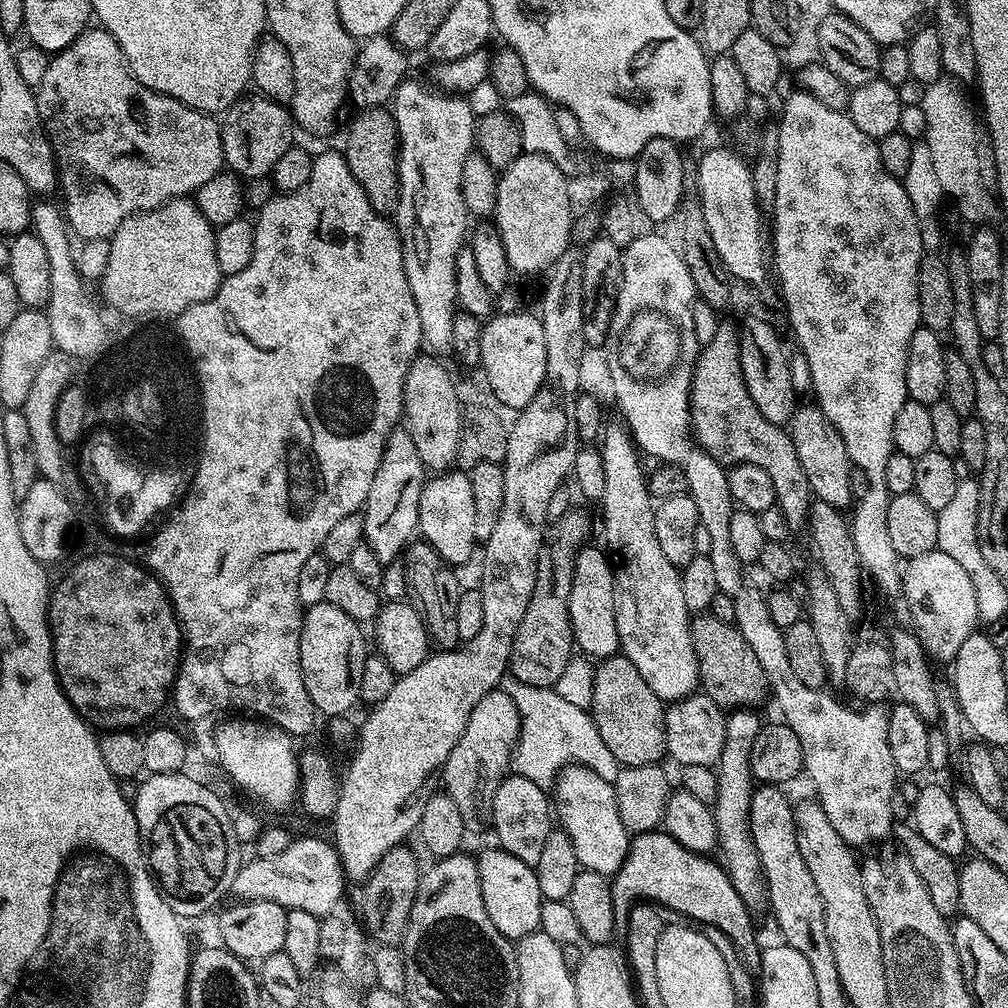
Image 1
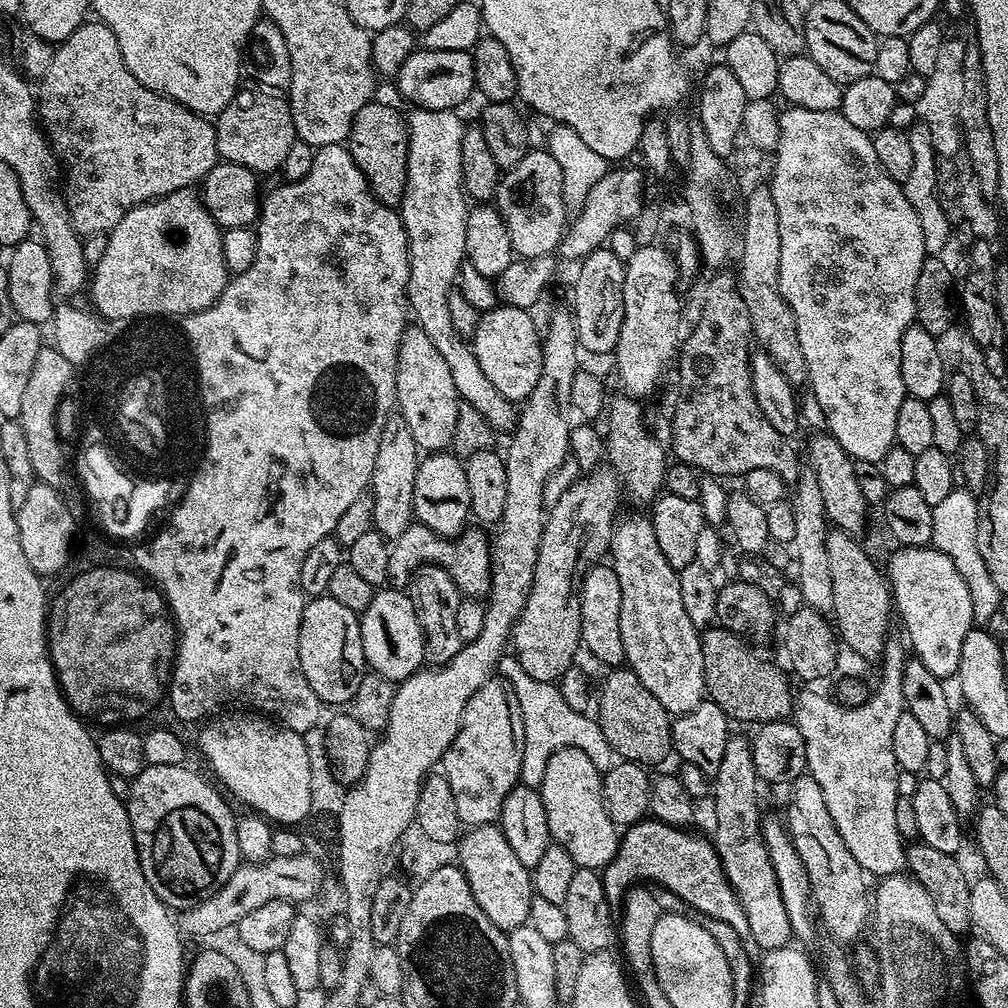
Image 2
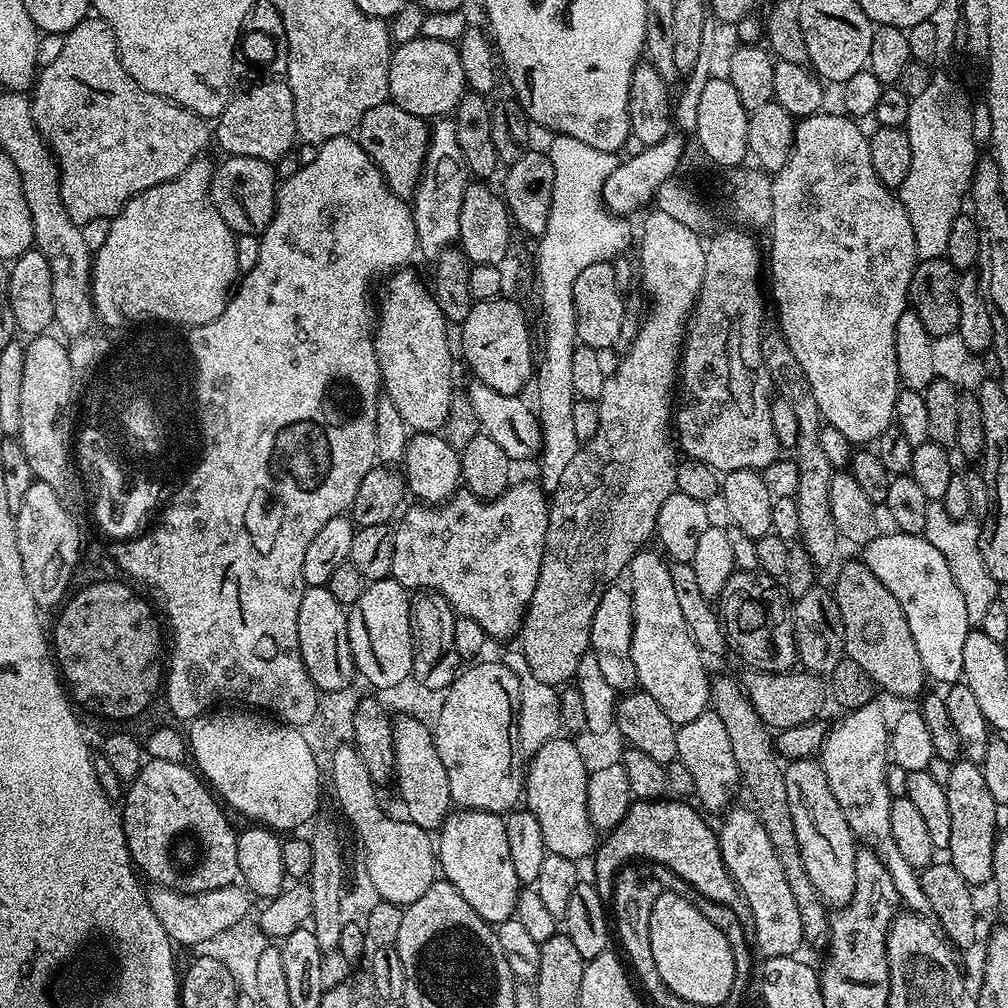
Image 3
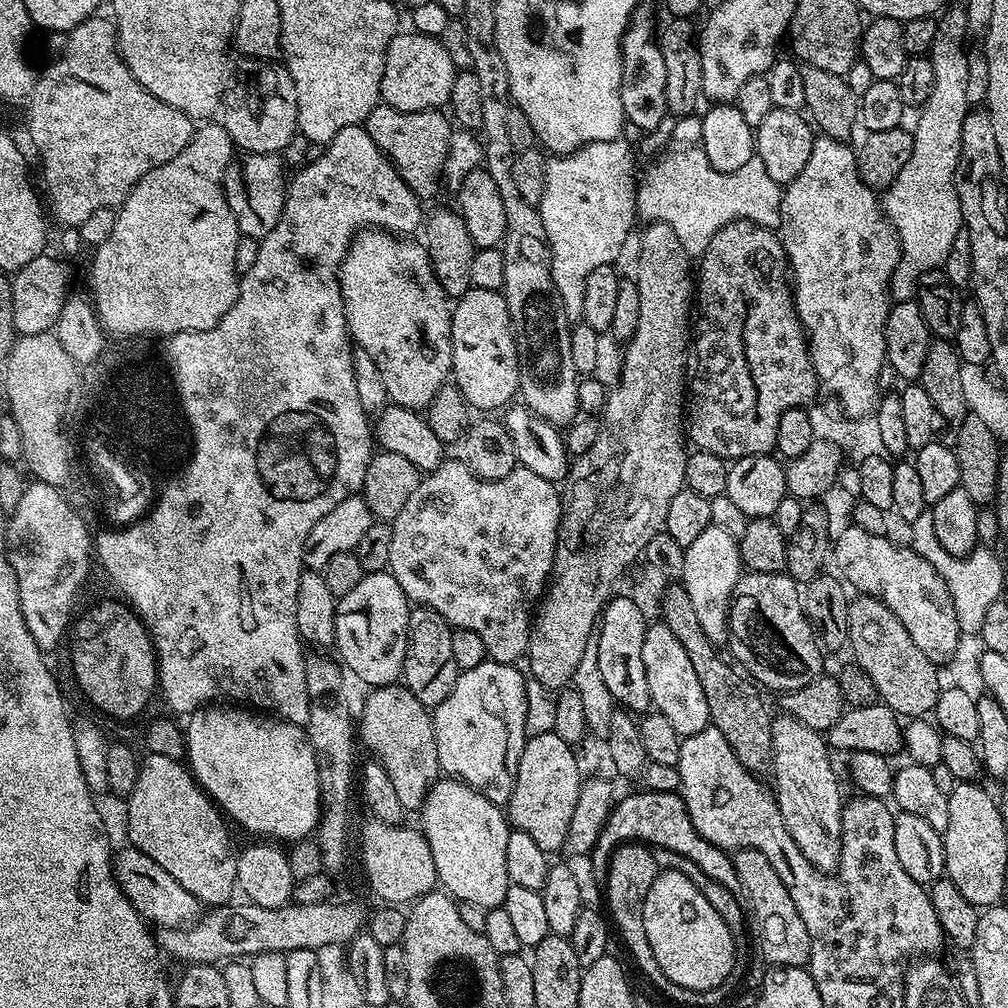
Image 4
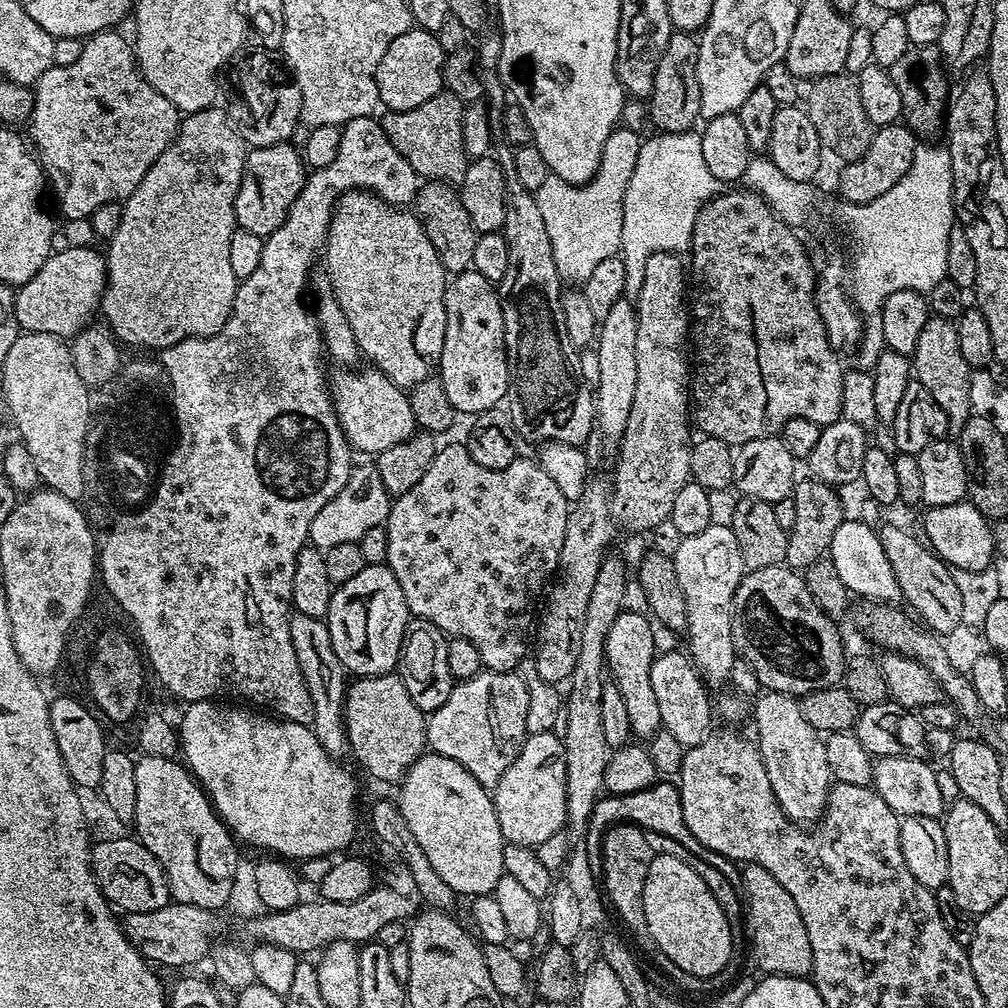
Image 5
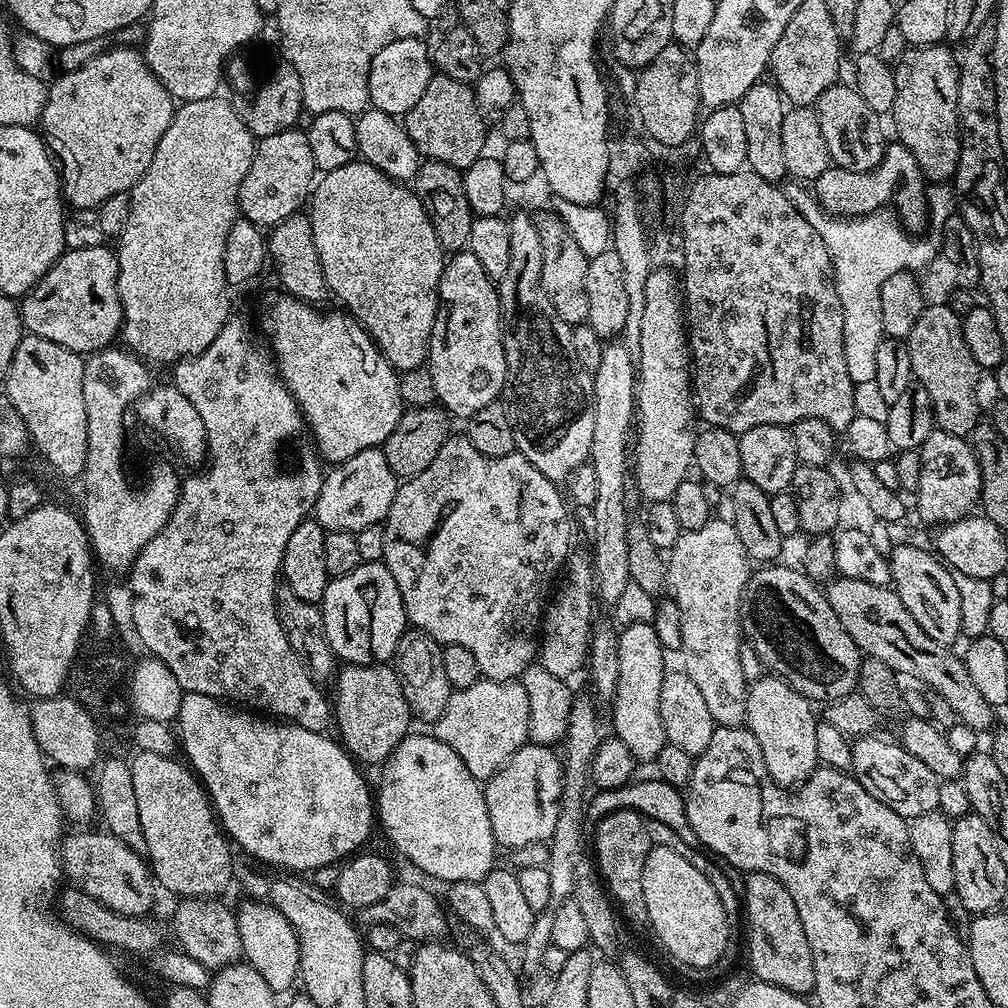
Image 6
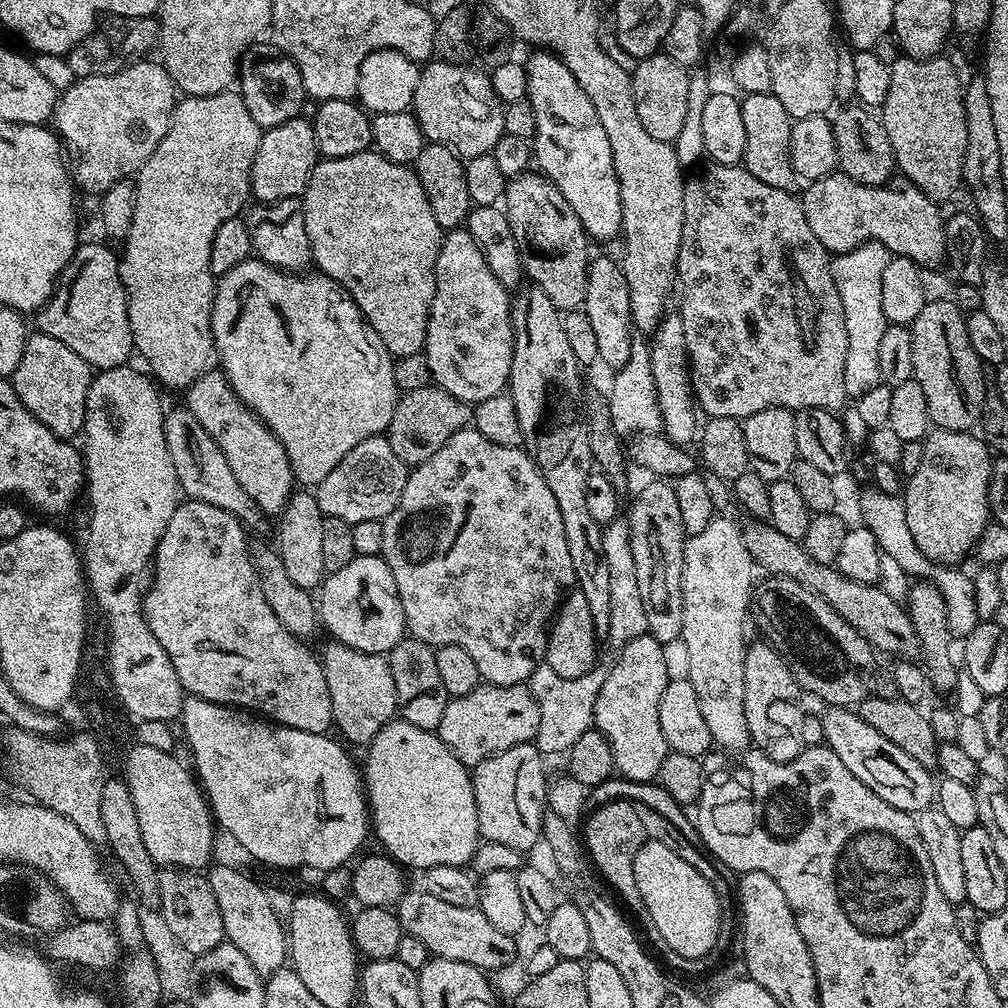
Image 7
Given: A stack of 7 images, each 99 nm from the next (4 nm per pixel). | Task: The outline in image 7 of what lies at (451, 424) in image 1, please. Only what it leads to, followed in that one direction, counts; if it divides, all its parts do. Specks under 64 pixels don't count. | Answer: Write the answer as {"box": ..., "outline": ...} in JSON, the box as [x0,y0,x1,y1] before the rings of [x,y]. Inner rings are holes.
{"box":[302,150,442,358],"outline":[[[375,150],[350,154],[346,158],[320,158],[317,159],[314,170],[308,179],[308,185],[304,188],[302,203],[304,206],[306,234],[310,238],[312,259],[315,267],[320,267],[317,269],[323,275],[328,276],[331,280],[338,281],[352,295],[353,302],[360,307],[360,313],[364,315],[368,325],[376,331],[378,338],[384,343],[386,350],[393,358],[423,352],[424,339],[428,333],[428,315],[432,313],[432,299],[436,289],[436,259],[440,249],[442,229],[440,229],[438,222],[434,218],[434,210],[430,210],[426,190],[422,190],[422,182],[418,182],[415,167],[394,162]]]}

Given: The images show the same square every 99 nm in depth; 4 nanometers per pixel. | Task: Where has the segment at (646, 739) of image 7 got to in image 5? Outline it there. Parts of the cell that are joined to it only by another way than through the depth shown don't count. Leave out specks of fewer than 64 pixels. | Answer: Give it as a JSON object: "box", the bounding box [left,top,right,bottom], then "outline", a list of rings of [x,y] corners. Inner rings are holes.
{"box":[605,610,661,738],"outline":[[[623,610],[615,618],[605,642],[606,668],[618,690],[622,690],[630,717],[630,730],[636,738],[651,738],[661,731],[658,698],[654,698],[654,685],[650,682],[650,666],[658,655],[656,632],[652,626],[653,621],[645,613]]]}

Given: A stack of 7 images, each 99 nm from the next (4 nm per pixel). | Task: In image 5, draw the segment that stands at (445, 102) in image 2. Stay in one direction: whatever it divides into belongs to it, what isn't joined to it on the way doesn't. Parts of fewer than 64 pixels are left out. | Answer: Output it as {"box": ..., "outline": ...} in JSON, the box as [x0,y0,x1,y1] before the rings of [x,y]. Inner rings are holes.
{"box":[376,26,445,112],"outline":[[[413,26],[406,34],[398,34],[398,38],[390,42],[386,54],[382,54],[382,62],[378,62],[376,81],[380,104],[389,112],[401,112],[414,110],[414,106],[422,106],[422,102],[430,102],[430,98],[444,88],[445,55],[435,32]]]}

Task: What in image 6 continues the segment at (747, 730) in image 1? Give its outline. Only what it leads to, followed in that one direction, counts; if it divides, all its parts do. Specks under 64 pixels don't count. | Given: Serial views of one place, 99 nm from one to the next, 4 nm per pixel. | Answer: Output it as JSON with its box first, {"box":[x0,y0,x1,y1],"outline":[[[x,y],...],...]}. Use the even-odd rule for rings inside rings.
{"box":[742,872,816,997],"outline":[[[749,872],[742,880],[742,912],[746,917],[746,956],[748,952],[751,975],[761,984],[773,984],[807,997],[816,987],[814,958],[790,890],[770,874]]]}

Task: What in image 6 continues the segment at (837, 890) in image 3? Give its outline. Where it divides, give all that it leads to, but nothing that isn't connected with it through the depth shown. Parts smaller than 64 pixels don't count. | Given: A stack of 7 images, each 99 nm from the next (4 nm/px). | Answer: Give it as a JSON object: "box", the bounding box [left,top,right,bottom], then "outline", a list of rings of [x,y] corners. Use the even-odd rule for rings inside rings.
{"box":[746,674,818,789],"outline":[[[764,674],[761,680],[752,680],[748,685],[746,702],[746,726],[758,738],[762,746],[762,758],[772,781],[779,788],[795,789],[812,777],[818,767],[818,741],[815,728],[818,716],[812,713],[813,701],[794,690],[779,676]]]}

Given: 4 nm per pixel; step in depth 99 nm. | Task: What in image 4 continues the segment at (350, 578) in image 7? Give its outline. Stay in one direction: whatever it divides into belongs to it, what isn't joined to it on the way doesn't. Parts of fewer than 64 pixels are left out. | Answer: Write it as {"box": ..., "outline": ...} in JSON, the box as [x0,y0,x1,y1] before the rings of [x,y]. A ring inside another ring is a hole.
{"box":[335,572,410,686],"outline":[[[370,572],[365,574],[362,582],[350,590],[350,594],[339,597],[336,601],[336,642],[335,651],[340,651],[339,659],[343,666],[350,667],[370,686],[395,684],[401,679],[408,645],[408,613],[410,601],[408,595],[398,586],[392,573]]]}

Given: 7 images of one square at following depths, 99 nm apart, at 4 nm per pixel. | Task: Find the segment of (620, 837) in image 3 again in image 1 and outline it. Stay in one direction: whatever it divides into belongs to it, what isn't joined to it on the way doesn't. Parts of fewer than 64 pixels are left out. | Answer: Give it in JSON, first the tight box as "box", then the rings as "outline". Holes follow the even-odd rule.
{"box":[611,830,761,974],"outline":[[[653,830],[651,832],[637,832],[629,839],[628,853],[622,862],[620,869],[615,876],[611,877],[612,897],[614,898],[614,922],[618,926],[627,925],[628,911],[641,902],[651,902],[669,913],[677,912],[677,917],[688,922],[695,922],[697,925],[709,924],[718,926],[730,942],[738,950],[738,958],[749,972],[756,974],[760,970],[761,945],[756,945],[756,928],[752,925],[753,913],[744,905],[742,898],[738,898],[738,890],[730,882],[728,873],[724,871],[719,863],[712,861],[707,855],[699,852],[686,850],[675,838],[663,830]]]}

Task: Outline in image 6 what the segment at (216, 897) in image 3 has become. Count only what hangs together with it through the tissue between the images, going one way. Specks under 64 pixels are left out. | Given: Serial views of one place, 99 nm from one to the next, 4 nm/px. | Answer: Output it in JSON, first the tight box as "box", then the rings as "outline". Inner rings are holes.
{"box":[62,830,156,917],"outline":[[[106,830],[100,832],[76,832],[65,835],[62,840],[62,868],[73,885],[83,888],[98,902],[110,910],[121,912],[124,916],[147,917],[153,911],[152,899],[156,884],[146,863],[139,852],[130,850],[118,838]]]}

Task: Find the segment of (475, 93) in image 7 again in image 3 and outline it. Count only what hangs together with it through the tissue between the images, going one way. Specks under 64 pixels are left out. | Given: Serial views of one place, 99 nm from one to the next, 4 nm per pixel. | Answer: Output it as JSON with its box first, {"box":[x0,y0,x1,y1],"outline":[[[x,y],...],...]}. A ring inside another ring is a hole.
{"box":[354,102,430,201],"outline":[[[385,102],[362,114],[360,125],[354,130],[354,136],[360,141],[362,150],[370,154],[374,166],[378,166],[378,170],[388,183],[388,189],[398,198],[411,201],[420,184],[420,175],[424,173],[429,131],[430,124],[425,117],[415,116],[402,110],[402,106]]]}

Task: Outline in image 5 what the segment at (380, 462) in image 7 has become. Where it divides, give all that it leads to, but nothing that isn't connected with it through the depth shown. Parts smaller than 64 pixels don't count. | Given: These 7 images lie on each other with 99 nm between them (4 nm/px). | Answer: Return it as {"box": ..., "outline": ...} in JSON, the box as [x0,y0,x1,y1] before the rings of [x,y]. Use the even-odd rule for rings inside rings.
{"box":[308,463,390,550],"outline":[[[357,463],[342,490],[338,490],[338,494],[330,498],[322,510],[318,510],[314,522],[310,522],[308,538],[311,547],[323,550],[330,546],[342,546],[342,542],[357,543],[366,530],[374,530],[374,526],[387,521],[389,507],[390,497],[386,486],[382,486],[382,478],[378,478],[375,463]]]}

